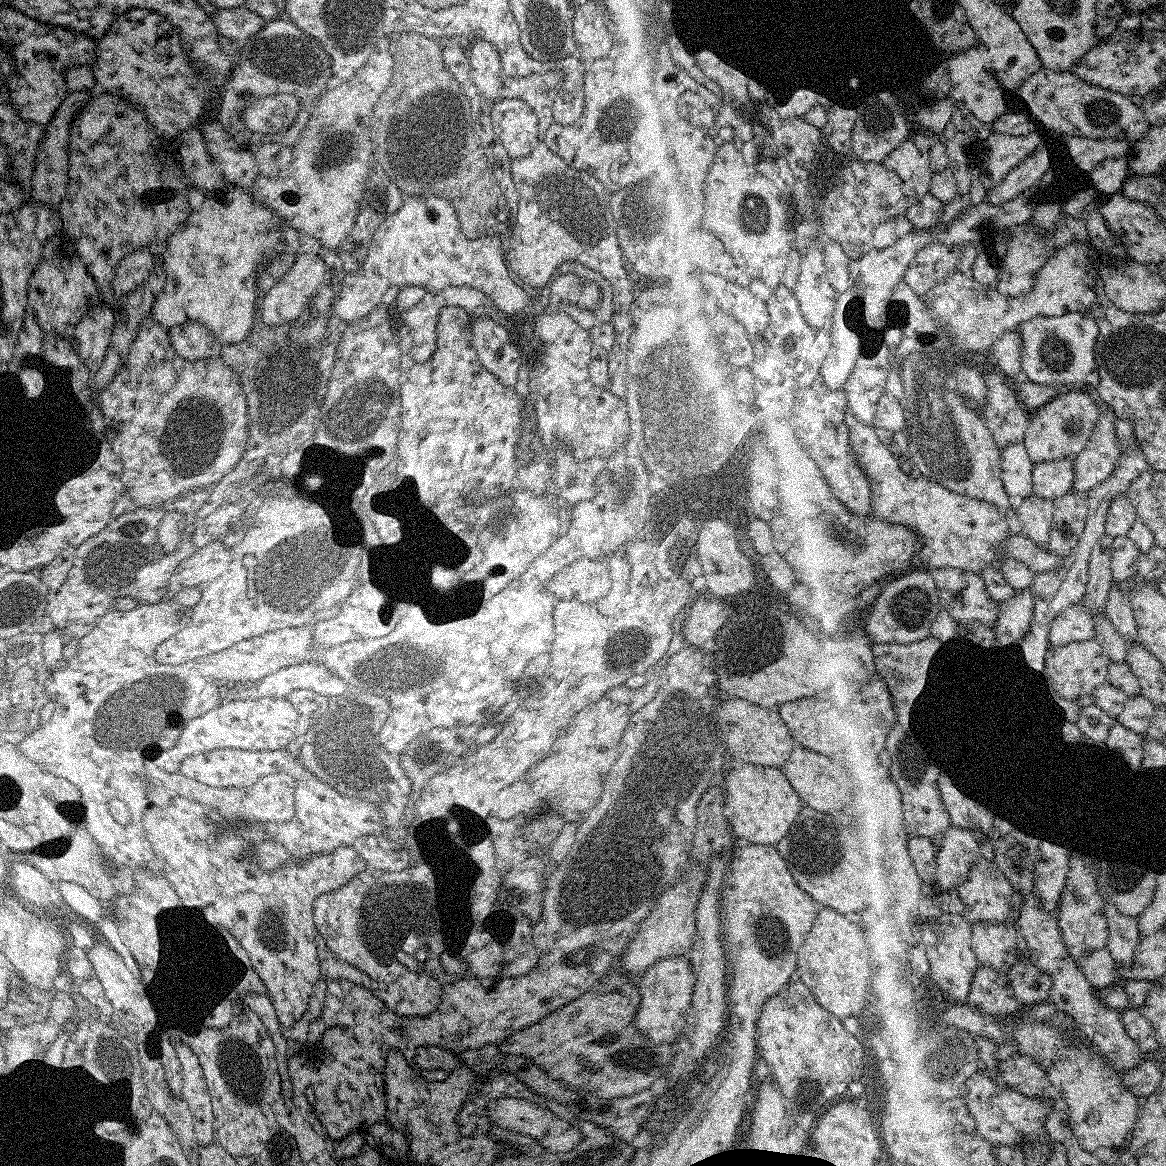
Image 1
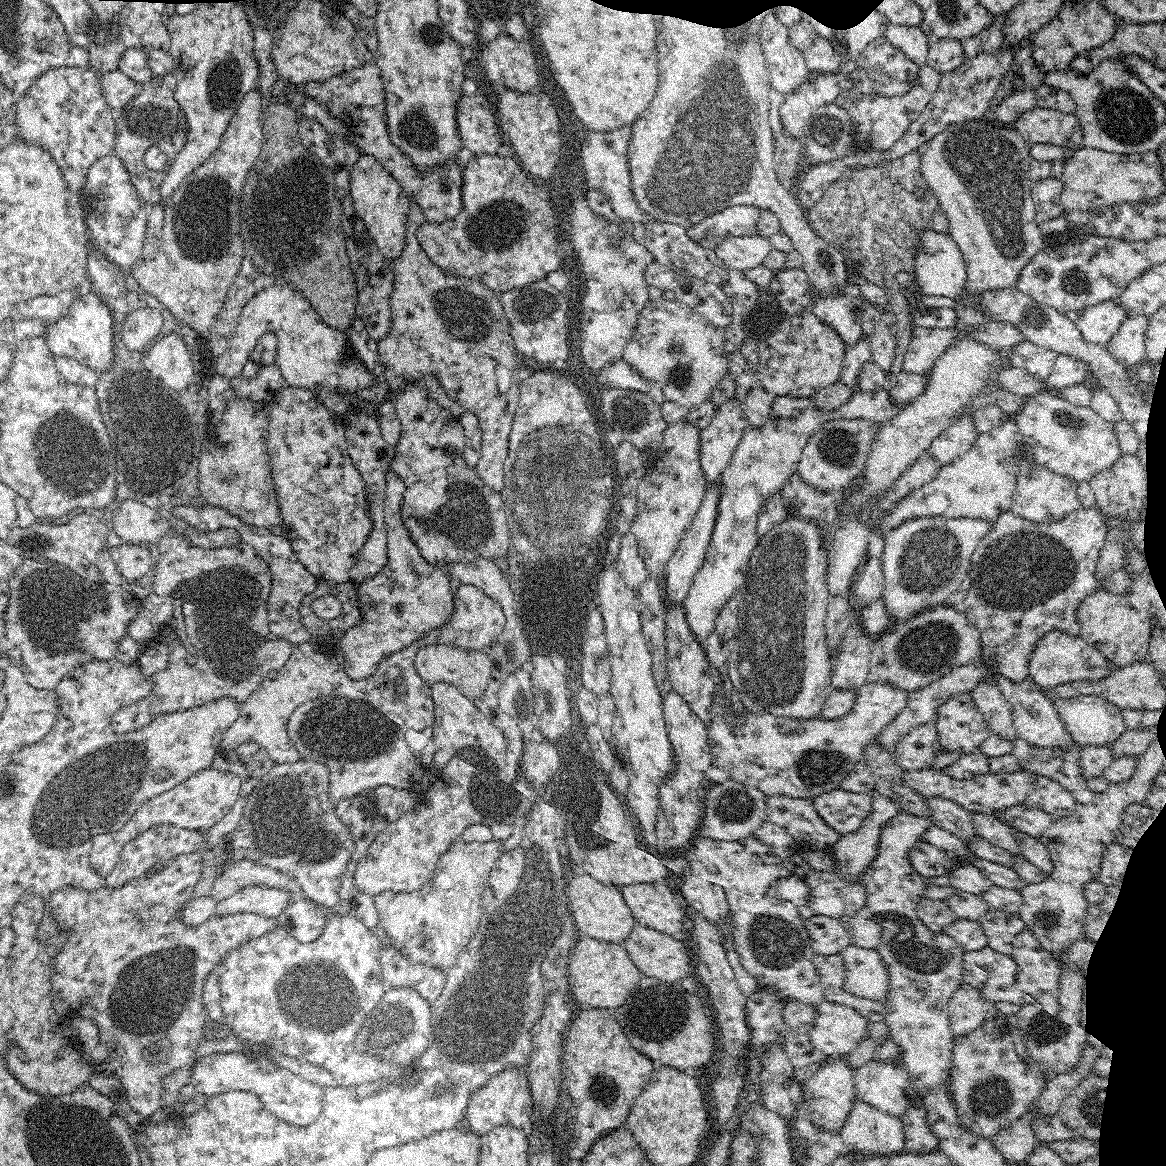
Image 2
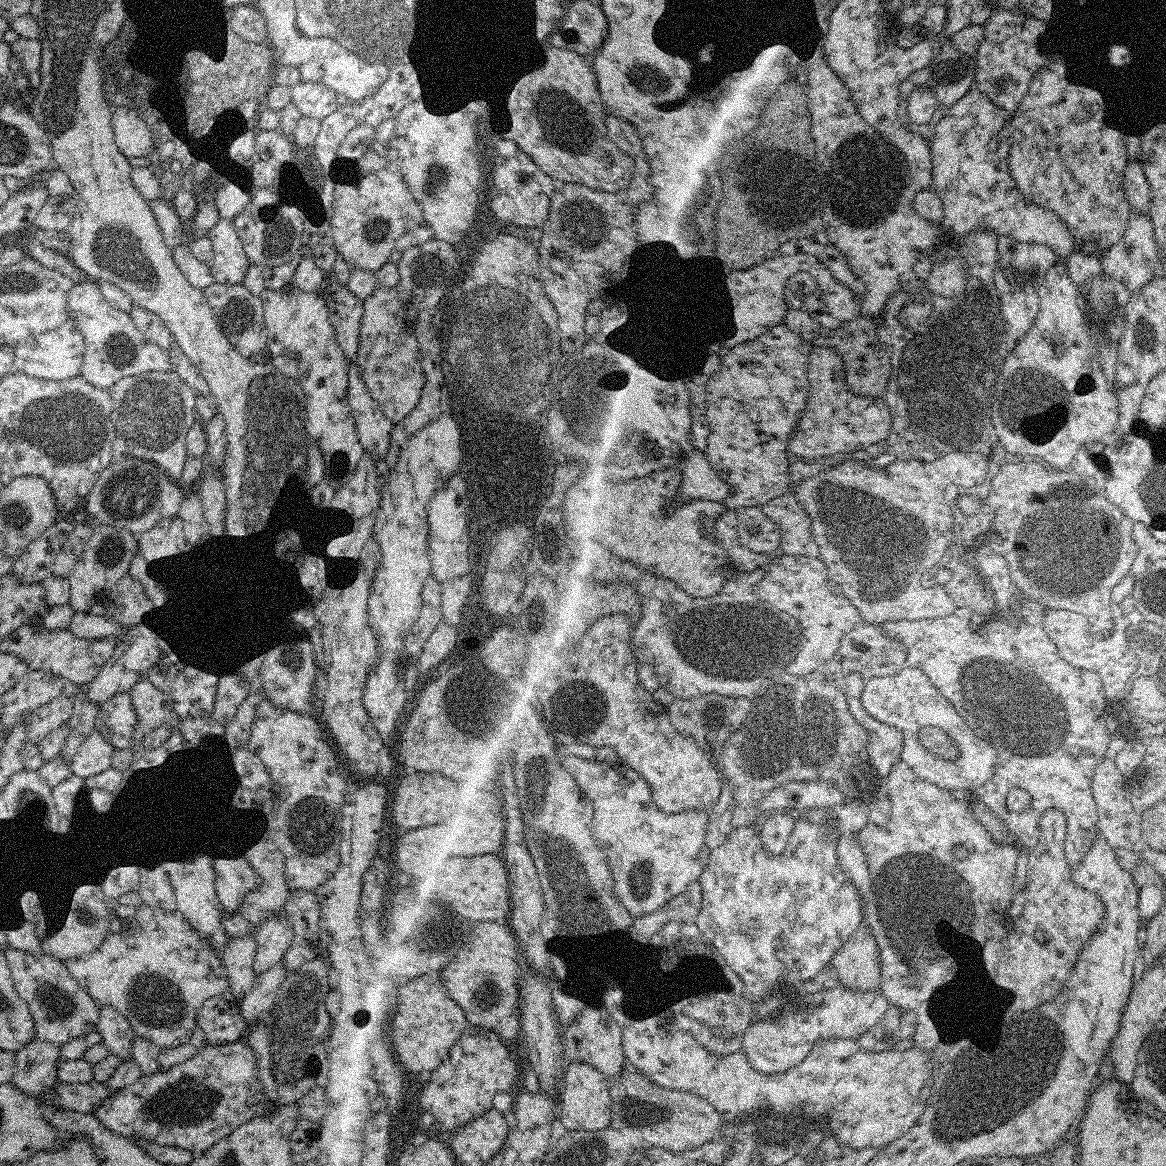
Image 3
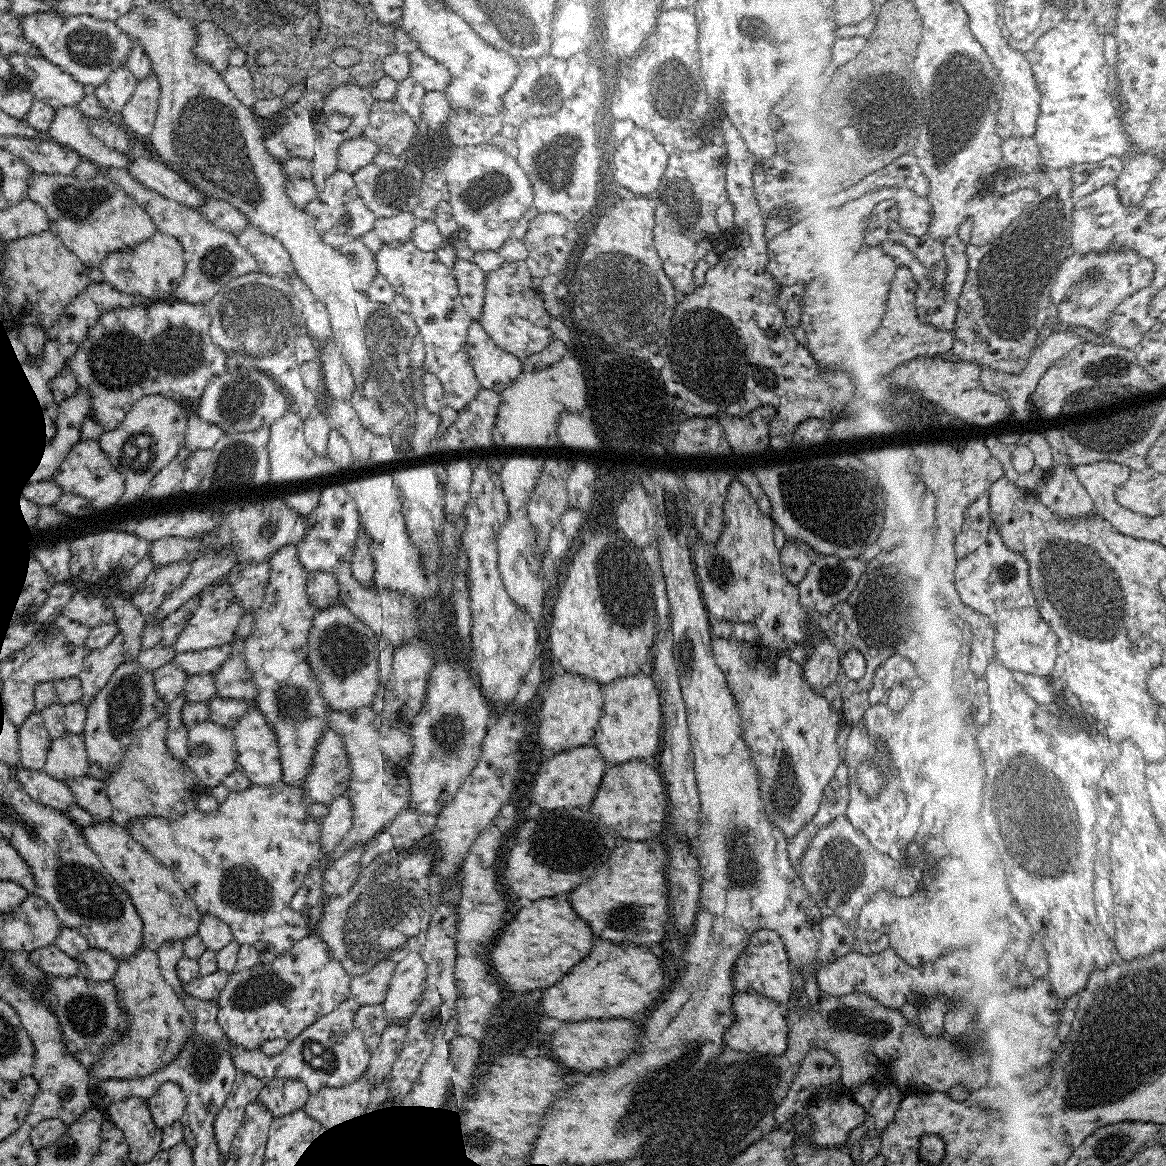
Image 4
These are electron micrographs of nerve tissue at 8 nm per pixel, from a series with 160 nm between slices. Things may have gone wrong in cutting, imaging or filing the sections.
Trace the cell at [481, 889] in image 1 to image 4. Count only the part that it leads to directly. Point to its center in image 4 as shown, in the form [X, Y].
[935, 752]

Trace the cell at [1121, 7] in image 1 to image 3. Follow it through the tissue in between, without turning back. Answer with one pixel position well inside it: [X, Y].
[29, 51]

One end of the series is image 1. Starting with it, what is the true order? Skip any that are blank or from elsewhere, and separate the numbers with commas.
1, 2, 3, 4

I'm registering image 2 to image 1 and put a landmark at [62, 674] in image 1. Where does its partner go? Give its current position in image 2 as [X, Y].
[26, 741]

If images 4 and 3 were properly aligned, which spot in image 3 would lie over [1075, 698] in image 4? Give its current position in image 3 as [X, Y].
[999, 812]

